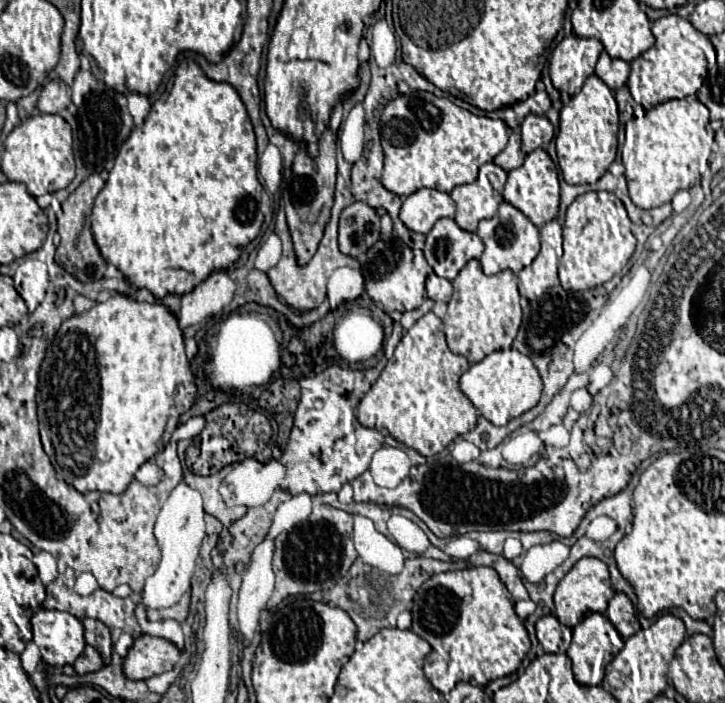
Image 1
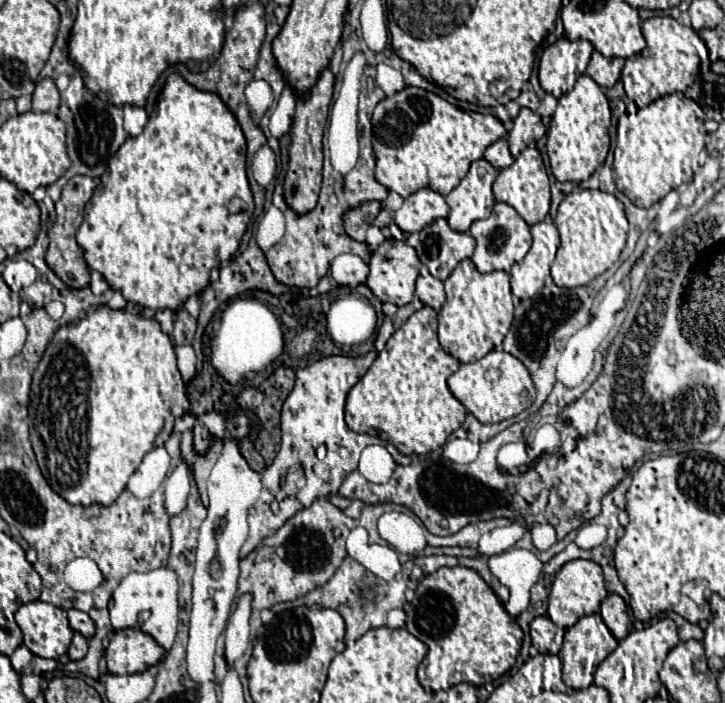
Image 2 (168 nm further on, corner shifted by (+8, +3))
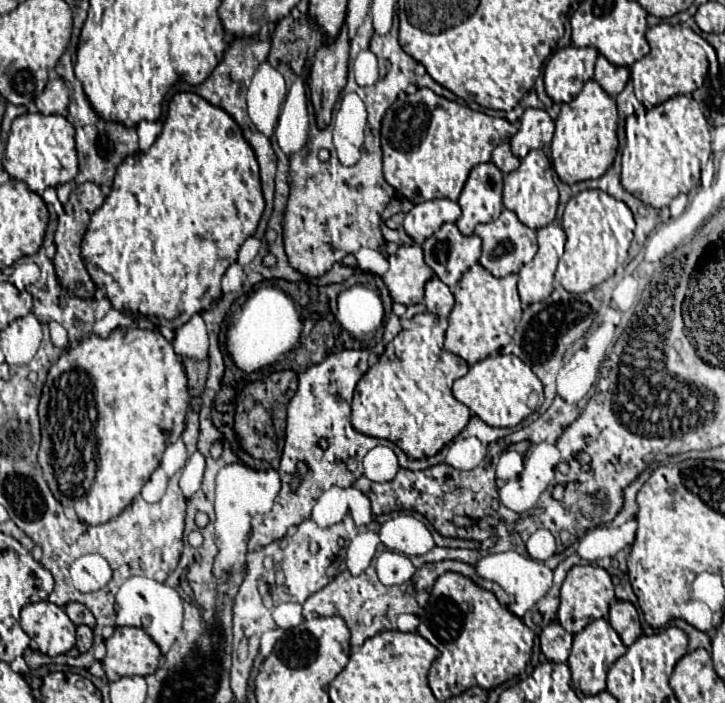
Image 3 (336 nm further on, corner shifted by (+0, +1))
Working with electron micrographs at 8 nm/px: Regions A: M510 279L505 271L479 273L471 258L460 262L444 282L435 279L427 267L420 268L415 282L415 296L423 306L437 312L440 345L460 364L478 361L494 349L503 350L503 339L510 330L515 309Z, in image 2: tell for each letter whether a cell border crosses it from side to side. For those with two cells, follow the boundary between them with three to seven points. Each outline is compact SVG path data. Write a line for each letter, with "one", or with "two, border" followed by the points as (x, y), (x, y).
A: two, border (443, 282), (445, 300), (438, 311)

